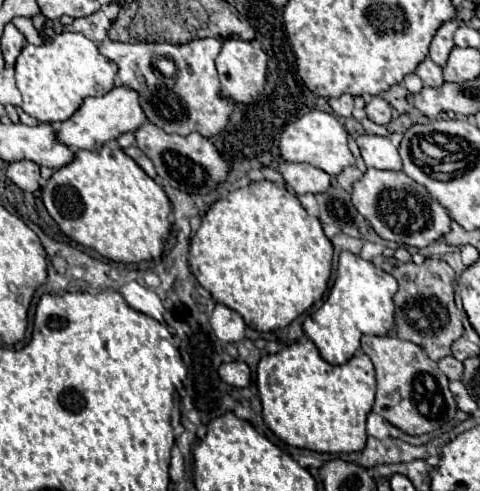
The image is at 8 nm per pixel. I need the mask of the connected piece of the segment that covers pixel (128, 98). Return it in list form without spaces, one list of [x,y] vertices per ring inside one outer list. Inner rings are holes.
[[[116,86],[100,98],[86,98],[78,112],[60,124],[58,140],[74,150],[98,150],[104,142],[122,136],[124,132],[136,132],[146,122],[146,114],[138,104],[138,92],[134,88]]]

